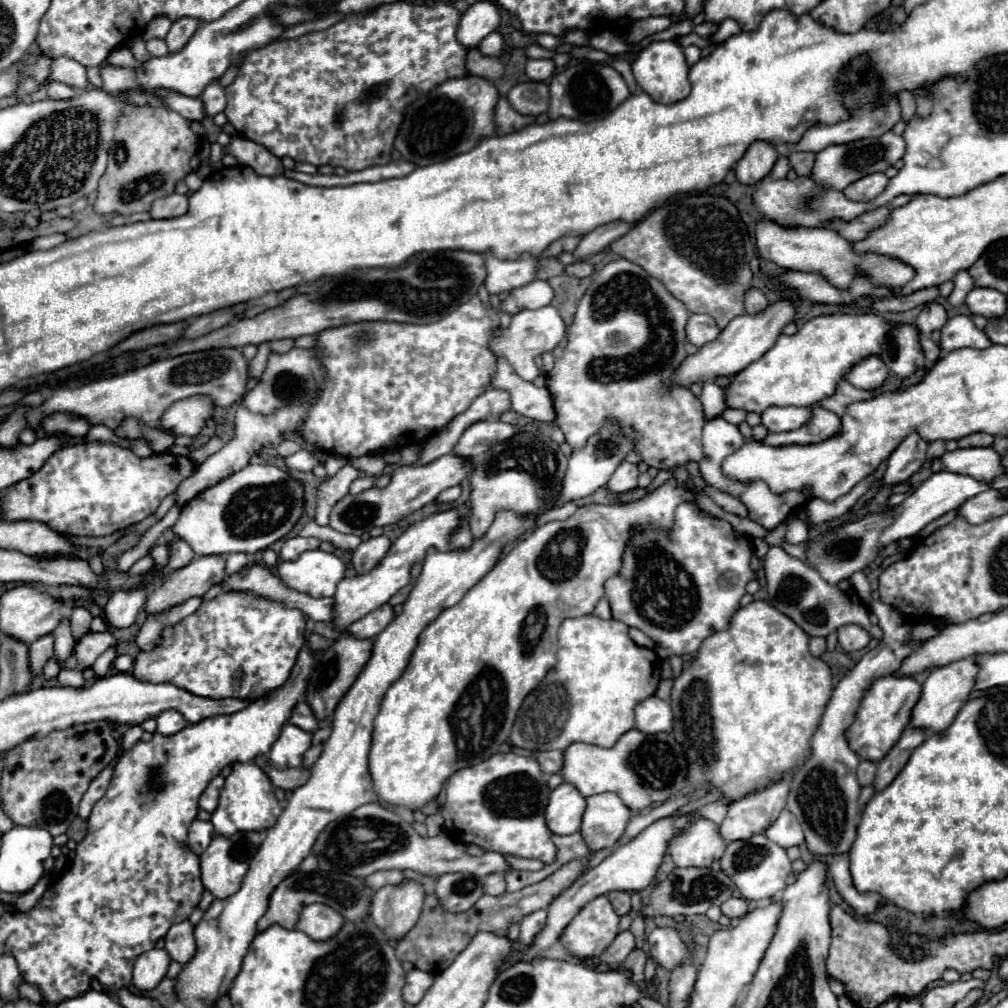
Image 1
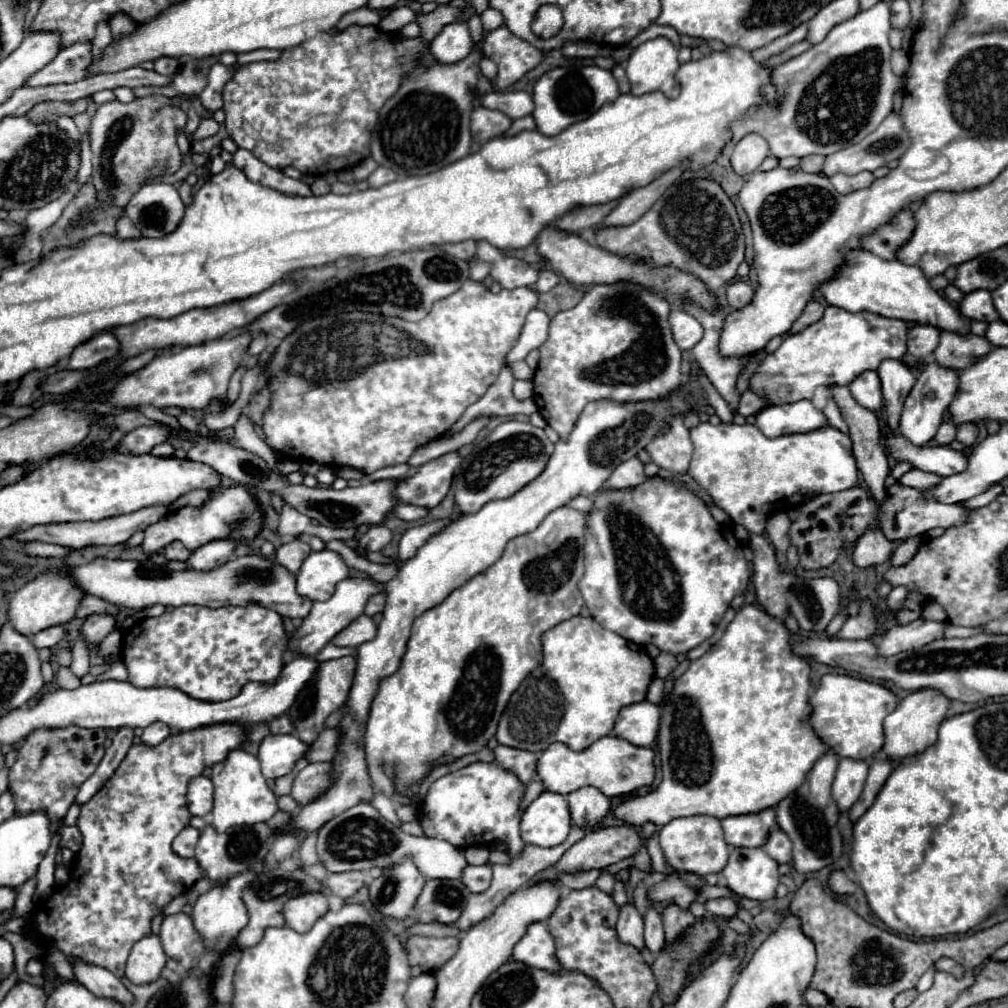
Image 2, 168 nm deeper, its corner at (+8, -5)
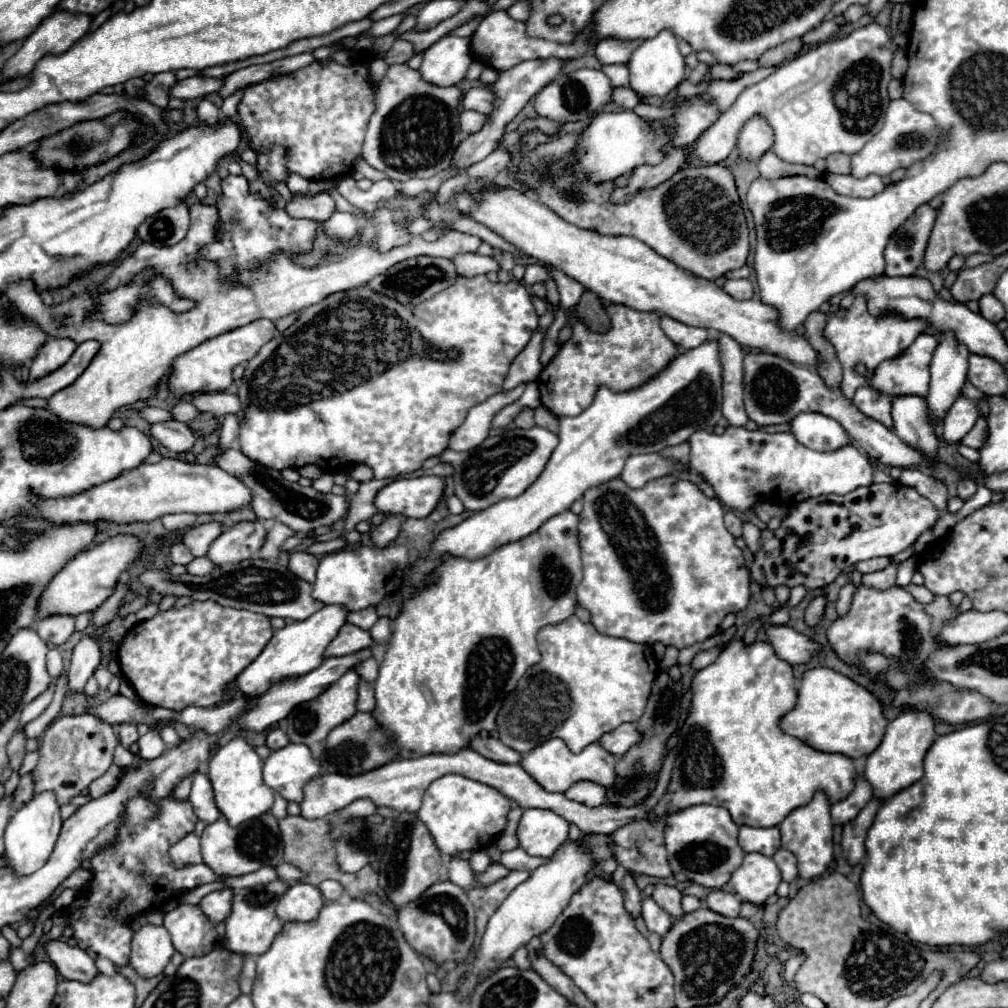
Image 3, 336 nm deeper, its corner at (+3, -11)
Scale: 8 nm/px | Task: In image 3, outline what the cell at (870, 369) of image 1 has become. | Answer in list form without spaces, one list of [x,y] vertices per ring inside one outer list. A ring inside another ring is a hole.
[[[869,384],[857,388],[855,396],[853,396],[853,404],[869,418],[881,422],[887,428],[893,428],[893,420],[891,420],[891,396],[871,388]]]

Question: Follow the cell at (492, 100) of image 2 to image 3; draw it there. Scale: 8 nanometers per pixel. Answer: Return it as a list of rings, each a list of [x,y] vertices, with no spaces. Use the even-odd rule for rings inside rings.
[[[471,88],[469,92],[463,94],[461,106],[465,110],[491,114],[493,112],[493,100],[495,100],[495,94],[491,90],[487,90],[487,88]]]

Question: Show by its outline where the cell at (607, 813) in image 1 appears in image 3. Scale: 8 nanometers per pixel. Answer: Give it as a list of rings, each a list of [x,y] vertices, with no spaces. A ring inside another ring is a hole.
[[[577,782],[573,784],[565,796],[569,800],[575,800],[579,804],[585,804],[585,806],[591,806],[591,808],[597,808],[597,806],[603,806],[607,802],[607,796],[605,796],[605,788],[595,784],[595,782]]]

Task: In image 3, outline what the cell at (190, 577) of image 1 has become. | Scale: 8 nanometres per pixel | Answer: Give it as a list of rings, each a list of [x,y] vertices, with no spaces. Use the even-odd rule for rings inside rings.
[[[239,522],[233,528],[227,528],[209,548],[207,558],[215,566],[235,564],[251,558],[265,542],[265,526],[263,522]]]

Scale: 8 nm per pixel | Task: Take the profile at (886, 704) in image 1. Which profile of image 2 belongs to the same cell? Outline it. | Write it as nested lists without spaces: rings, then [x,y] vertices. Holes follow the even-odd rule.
[[[824,674],[808,702],[812,708],[808,720],[814,734],[840,758],[866,760],[882,748],[882,720],[890,714],[890,710],[894,710],[898,698],[876,682],[846,674]]]

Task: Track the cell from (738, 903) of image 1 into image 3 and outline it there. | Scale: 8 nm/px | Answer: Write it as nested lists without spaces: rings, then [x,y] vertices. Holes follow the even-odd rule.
[[[713,890],[707,900],[705,900],[707,908],[711,908],[713,912],[721,914],[721,916],[729,916],[735,918],[741,912],[741,900],[737,898],[737,894],[733,892],[725,892],[725,890]]]

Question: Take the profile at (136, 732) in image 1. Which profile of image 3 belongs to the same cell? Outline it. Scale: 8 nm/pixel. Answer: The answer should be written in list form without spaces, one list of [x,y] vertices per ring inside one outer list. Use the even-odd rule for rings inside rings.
[[[121,724],[119,726],[119,742],[123,748],[131,748],[135,742],[137,742],[137,728],[133,724]]]

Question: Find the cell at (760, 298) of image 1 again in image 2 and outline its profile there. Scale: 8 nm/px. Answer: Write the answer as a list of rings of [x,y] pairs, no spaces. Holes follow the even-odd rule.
[[[734,280],[734,282],[726,288],[724,302],[726,302],[726,306],[738,310],[738,308],[742,308],[742,306],[746,306],[746,304],[750,302],[752,294],[754,294],[754,290],[750,288],[750,284],[746,284],[746,282],[742,282],[742,280]]]

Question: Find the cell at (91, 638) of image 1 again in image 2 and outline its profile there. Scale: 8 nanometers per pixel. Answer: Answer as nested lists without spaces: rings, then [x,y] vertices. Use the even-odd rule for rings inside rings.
[[[118,630],[110,632],[102,644],[98,646],[98,650],[104,654],[104,656],[112,656],[112,654],[118,654],[120,652],[120,646],[122,646],[122,634]]]

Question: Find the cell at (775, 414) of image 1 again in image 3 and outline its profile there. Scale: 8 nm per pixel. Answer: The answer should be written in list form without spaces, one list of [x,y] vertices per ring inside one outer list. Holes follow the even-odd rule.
[[[801,412],[791,420],[789,432],[805,446],[821,452],[837,450],[845,444],[849,444],[841,424],[837,420],[831,420],[829,416],[823,416],[819,412]]]

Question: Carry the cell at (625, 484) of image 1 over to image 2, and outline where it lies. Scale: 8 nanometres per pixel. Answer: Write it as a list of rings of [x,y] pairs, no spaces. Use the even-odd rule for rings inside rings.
[[[632,456],[630,460],[622,462],[612,476],[608,478],[608,486],[610,488],[634,488],[638,484],[642,484],[646,480],[644,474],[644,462],[640,462],[636,456]]]

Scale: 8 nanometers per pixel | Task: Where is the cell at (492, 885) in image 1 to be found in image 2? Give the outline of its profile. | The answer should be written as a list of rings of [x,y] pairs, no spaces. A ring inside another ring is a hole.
[[[468,864],[462,870],[460,880],[468,886],[470,892],[484,892],[490,886],[490,880],[492,880],[492,866],[490,864],[482,864],[482,866]]]

